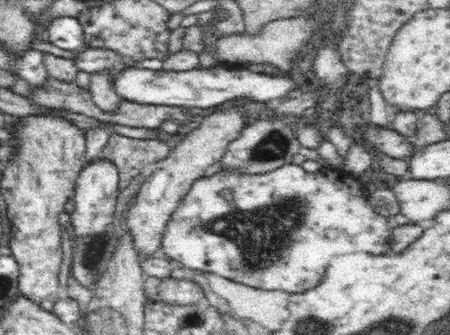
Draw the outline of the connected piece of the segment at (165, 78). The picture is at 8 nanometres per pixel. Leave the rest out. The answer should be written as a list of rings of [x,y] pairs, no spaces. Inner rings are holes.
[[[215,65],[215,69],[203,69],[201,66],[189,71],[165,71],[151,70],[136,66],[126,66],[119,74],[114,76],[111,88],[115,90],[122,100],[140,104],[179,105],[197,109],[207,109],[235,101],[235,99],[253,99],[253,101],[271,101],[279,97],[287,97],[295,83],[289,77],[269,77],[259,75],[251,71],[227,71],[221,69],[221,65]]]

